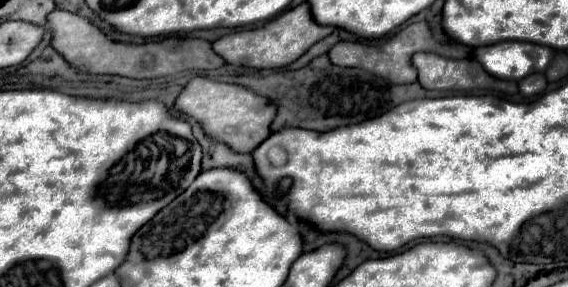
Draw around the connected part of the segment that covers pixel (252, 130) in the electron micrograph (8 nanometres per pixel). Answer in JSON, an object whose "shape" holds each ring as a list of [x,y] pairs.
{"shape":[[[193,77],[177,97],[177,109],[197,119],[205,133],[227,143],[233,151],[249,153],[257,149],[271,135],[271,121],[277,115],[277,107],[271,105],[263,95],[243,87],[219,83],[207,77]]]}

